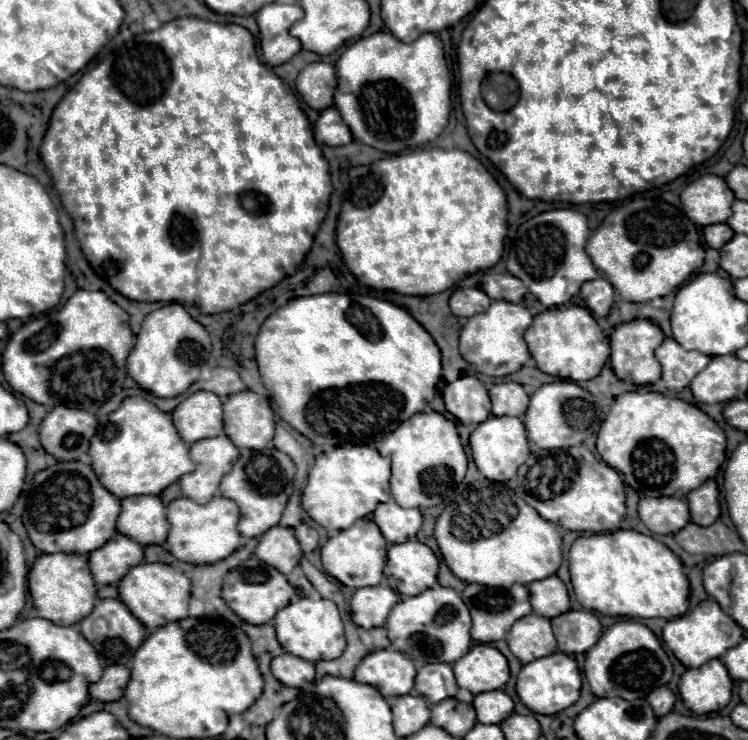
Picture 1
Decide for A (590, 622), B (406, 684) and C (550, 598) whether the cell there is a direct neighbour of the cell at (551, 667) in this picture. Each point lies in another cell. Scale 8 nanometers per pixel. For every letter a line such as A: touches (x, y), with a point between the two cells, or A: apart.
A: touches (565, 653)
B: apart
C: apart

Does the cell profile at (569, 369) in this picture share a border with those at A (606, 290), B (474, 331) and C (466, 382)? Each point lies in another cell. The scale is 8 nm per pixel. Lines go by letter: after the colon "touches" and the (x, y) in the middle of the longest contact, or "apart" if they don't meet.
A: touches (590, 311)
B: touches (525, 339)
C: apart

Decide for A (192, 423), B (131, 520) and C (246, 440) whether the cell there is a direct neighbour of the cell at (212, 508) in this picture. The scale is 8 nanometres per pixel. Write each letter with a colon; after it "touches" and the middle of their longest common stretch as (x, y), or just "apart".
A: apart
B: touches (167, 533)
C: apart

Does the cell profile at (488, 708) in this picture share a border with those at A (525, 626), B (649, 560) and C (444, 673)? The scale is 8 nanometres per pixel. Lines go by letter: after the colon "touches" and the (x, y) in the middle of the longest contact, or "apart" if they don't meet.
A: apart
B: apart
C: apart

